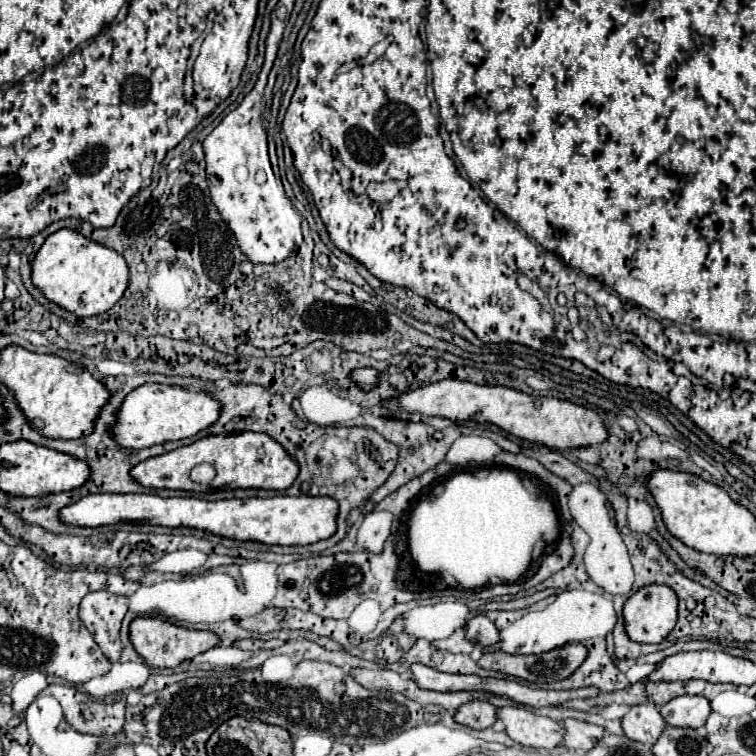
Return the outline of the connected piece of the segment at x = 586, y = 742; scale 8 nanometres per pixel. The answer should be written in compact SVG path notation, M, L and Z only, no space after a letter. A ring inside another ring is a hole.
M567 718L563 722L563 726L567 730L563 744L573 750L583 750L583 752L595 748L595 742L599 742L599 738L603 738L603 734L605 734L603 726L589 724L589 722L575 720L575 718Z

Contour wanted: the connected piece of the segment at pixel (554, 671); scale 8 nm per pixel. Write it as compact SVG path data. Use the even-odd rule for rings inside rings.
M565 644L561 648L537 654L521 656L507 652L489 652L477 662L481 668L497 670L527 682L555 682L569 678L587 658L587 648L583 644Z

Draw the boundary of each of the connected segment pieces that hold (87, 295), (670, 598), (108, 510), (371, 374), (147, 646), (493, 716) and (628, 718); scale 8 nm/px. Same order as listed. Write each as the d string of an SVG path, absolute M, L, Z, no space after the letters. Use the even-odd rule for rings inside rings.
M61 228L55 234L51 234L45 240L45 244L41 246L41 250L37 252L37 256L33 260L31 280L51 302L59 304L61 308L65 308L65 310L69 310L77 316L97 316L97 314L107 312L127 290L127 286L129 286L129 266L117 250L111 250L109 246L103 246L103 244L91 240L91 238L85 238L77 230Z
M649 584L639 588L623 606L625 630L633 642L641 644L659 644L663 642L677 622L677 594L669 586Z
M89 494L75 504L61 510L61 520L73 526L103 526L117 522L149 522L161 526L189 526L197 530L207 530L217 536L227 536L235 540L257 540L263 544L315 544L319 540L331 538L337 530L339 502L327 496L273 496L273 498L231 498L231 500L199 500L199 498L161 498L155 494Z
M355 368L355 370L351 370L349 380L357 388L367 392L367 390L371 390L371 388L375 388L379 384L379 372L375 368Z
M139 616L131 622L131 642L135 650L143 656L145 664L151 668L175 668L183 660L191 660L201 652L211 650L213 646L219 644L219 636L209 630L189 630L183 626L177 626L169 620L163 618L153 618L153 616Z
M471 700L457 710L455 722L475 730L483 730L497 722L497 708L487 700Z
M637 704L623 716L623 730L629 740L655 744L665 730L665 720L653 704Z

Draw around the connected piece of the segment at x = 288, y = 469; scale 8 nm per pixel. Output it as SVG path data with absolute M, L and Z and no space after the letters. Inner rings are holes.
M237 432L237 434L217 434L201 438L189 446L177 448L173 452L149 458L131 470L131 476L149 488L171 488L187 492L209 492L217 488L263 488L263 490L285 490L293 484L299 474L299 464L291 458L277 440L261 432ZM197 464L211 464L215 468L215 478L209 484L197 484L191 480L191 470Z

